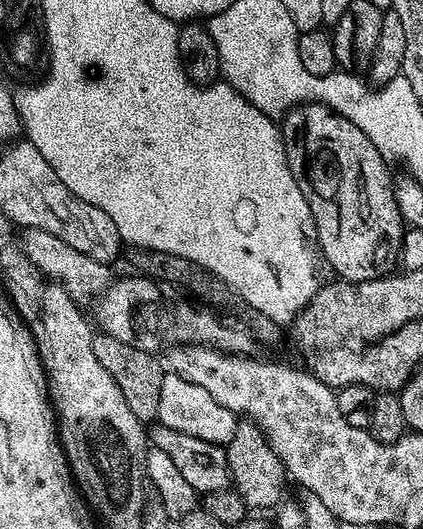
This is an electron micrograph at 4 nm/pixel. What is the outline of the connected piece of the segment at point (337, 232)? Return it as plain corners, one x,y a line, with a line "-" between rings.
305,102
302,106
295,106
287,111
285,121
281,129
287,163
293,172
293,180
297,180
297,188
301,188
311,209
315,221
313,234
322,261
324,258
345,282
368,282
390,275
400,257
405,223
397,208
393,174
387,171
388,163
381,152
377,152
373,140
369,140
369,136
365,136
357,124
349,124
345,116
333,112
320,102

